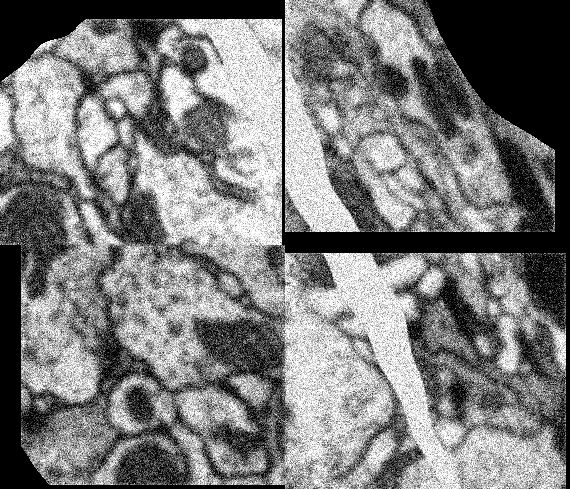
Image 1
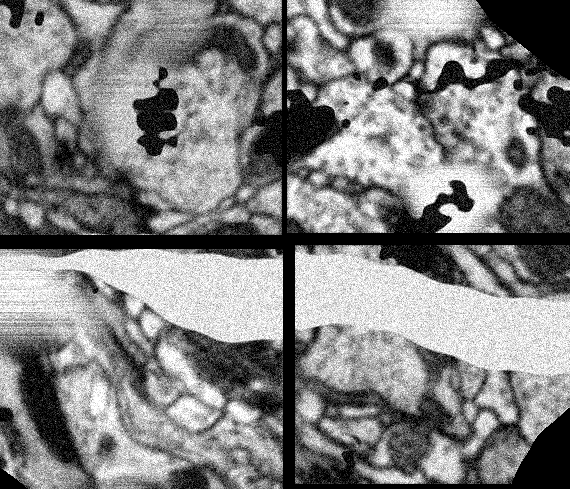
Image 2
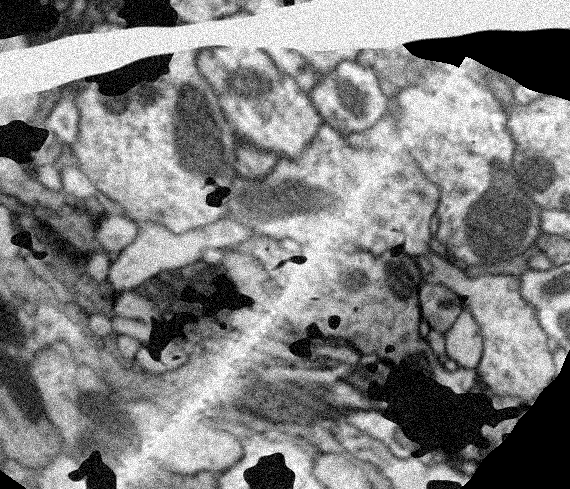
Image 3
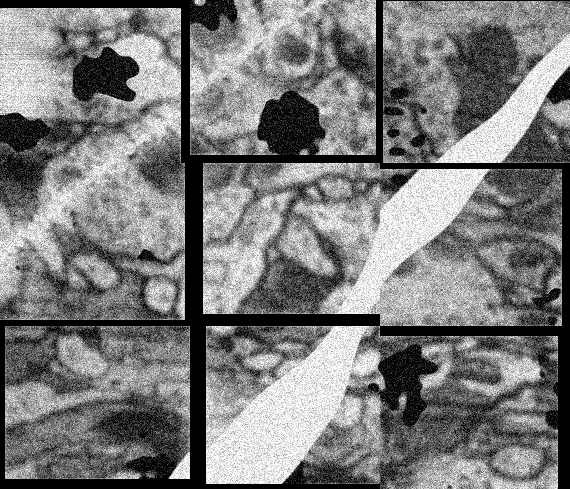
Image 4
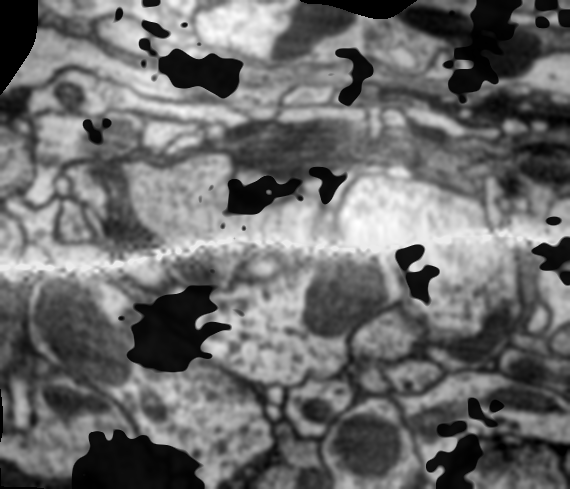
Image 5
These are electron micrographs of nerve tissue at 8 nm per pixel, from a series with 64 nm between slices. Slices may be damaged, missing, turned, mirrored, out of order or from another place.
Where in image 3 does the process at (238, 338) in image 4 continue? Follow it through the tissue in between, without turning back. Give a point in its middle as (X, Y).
(128, 305)

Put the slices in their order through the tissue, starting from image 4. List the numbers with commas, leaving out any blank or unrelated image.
4, 3, 1, 2, 5

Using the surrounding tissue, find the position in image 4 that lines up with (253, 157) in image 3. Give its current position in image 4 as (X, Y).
(227, 144)

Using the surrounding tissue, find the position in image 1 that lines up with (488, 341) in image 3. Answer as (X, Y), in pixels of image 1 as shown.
(71, 111)

